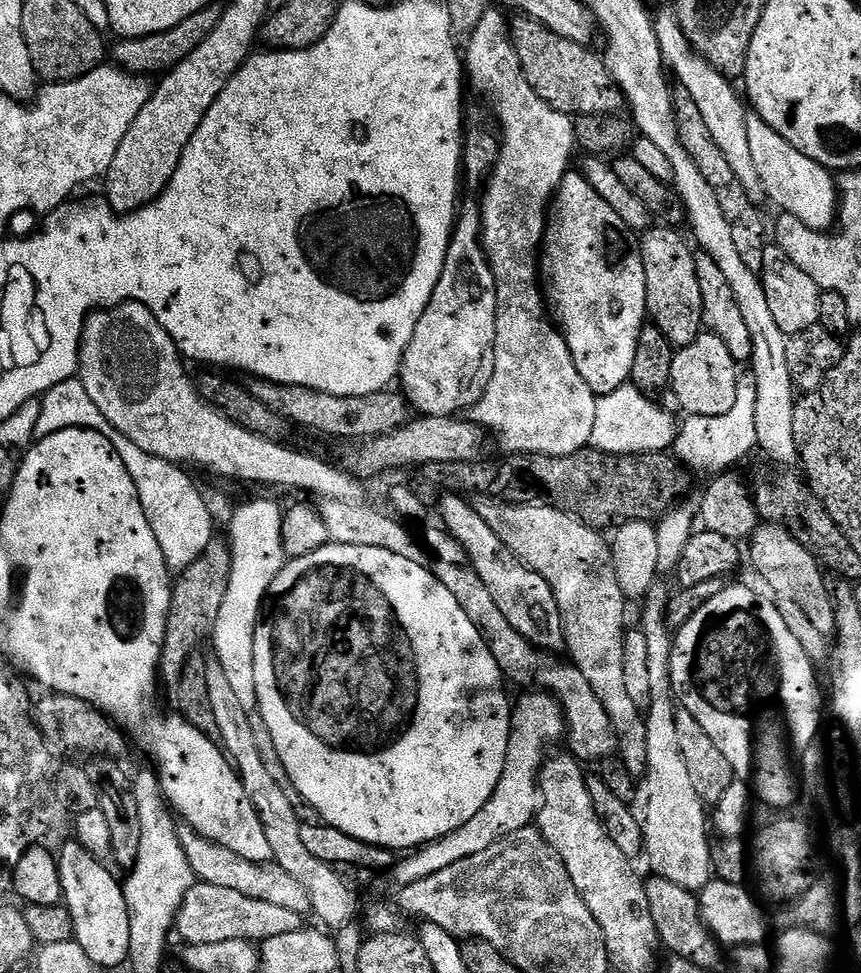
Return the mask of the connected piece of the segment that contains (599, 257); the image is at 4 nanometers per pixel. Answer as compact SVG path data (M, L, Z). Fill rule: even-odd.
M570 170L556 190L554 215L545 227L544 243L538 257L538 275L554 323L564 335L570 358L574 358L574 366L578 366L578 374L582 374L586 386L590 386L599 398L629 383L634 354L642 348L640 331L646 325L648 315L646 266L642 266L637 233L626 226L618 214L614 214L614 206L604 201L602 194L598 194L598 190L594 190L579 171Z

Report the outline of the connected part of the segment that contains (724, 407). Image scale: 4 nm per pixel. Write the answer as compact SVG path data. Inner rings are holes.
M703 331L685 348L675 349L670 366L670 392L676 395L680 408L704 420L728 416L740 400L740 372L738 362L726 350L722 339L710 331Z

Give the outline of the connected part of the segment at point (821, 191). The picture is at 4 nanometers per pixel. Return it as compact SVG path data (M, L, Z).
M748 119L746 138L750 142L750 155L754 157L765 197L769 201L772 199L781 213L789 212L794 214L794 218L806 222L808 228L819 232L831 229L838 220L838 187L832 181L833 173L814 162L814 158L806 158L802 150L794 150L778 130L762 119Z

